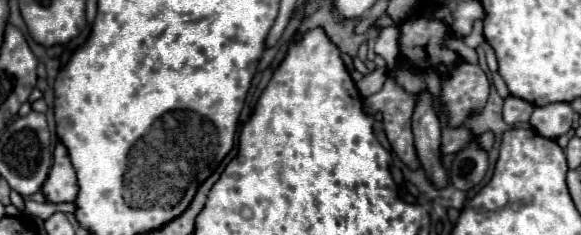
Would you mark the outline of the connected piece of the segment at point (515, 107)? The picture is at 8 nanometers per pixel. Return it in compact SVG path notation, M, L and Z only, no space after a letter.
M508 97L504 101L504 121L512 127L512 125L518 125L518 123L526 123L530 121L530 115L532 115L534 107L524 101L524 99L518 99L518 97Z

